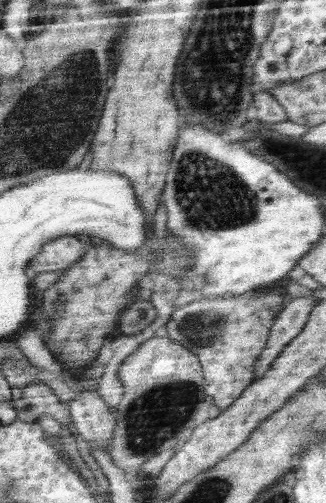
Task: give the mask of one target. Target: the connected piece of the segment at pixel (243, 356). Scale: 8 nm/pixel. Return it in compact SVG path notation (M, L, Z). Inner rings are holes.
M252 290L235 297L203 297L171 314L166 325L168 337L197 354L203 368L205 393L221 411L227 410L252 385L257 358L268 345L269 330L283 307L283 298L277 291Z

